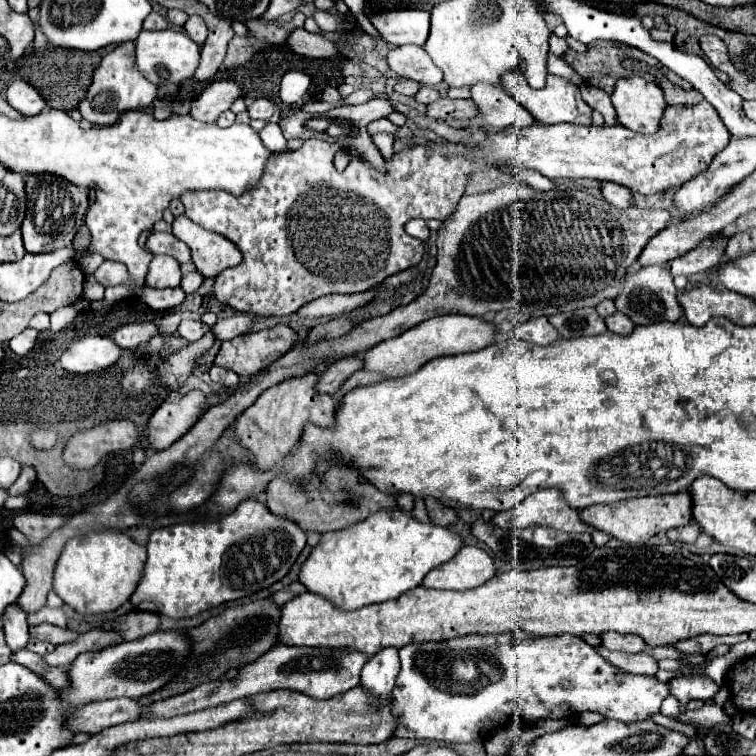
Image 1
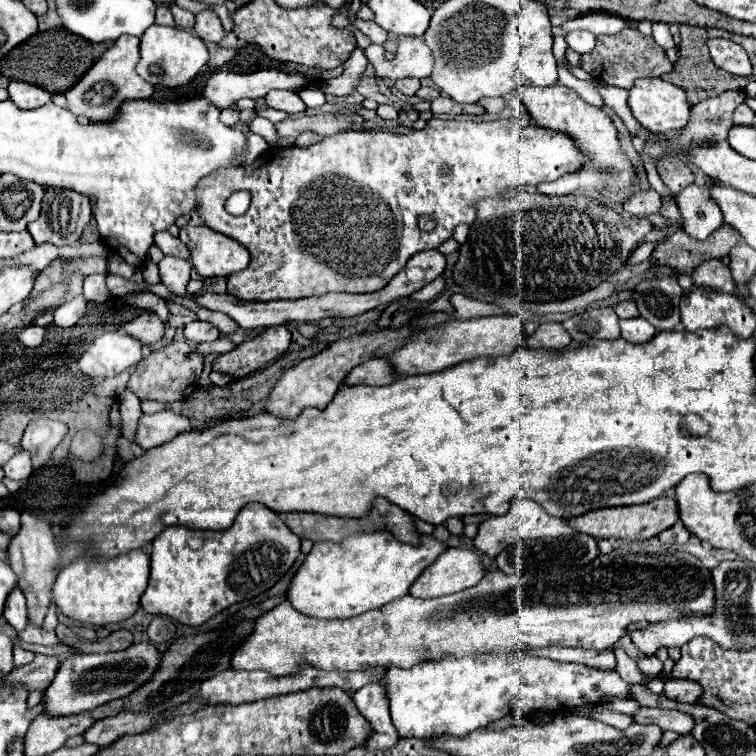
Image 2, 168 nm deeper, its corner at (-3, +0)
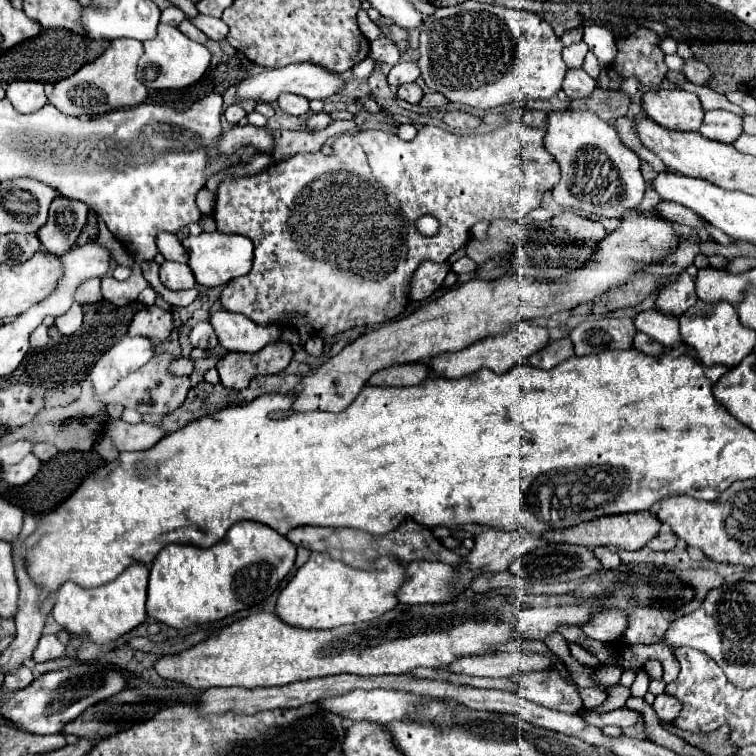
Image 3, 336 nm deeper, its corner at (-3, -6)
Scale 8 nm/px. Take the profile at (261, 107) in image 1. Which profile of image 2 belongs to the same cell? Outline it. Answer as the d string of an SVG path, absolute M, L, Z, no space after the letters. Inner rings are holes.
M270 91L264 97L264 101L266 101L268 107L286 111L288 115L298 115L298 113L302 113L306 109L304 101L300 99L300 95L296 91Z

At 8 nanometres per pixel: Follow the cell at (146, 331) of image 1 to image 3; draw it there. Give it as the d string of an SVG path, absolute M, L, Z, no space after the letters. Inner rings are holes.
M152 305L134 315L134 319L128 327L128 335L148 337L156 345L156 343L162 343L164 339L168 339L172 329L174 329L172 313L160 309L158 305Z

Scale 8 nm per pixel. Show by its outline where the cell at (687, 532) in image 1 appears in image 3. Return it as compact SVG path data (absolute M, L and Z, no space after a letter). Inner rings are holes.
M662 525L660 533L654 537L652 543L648 543L648 547L650 549L660 549L660 551L674 549L676 547L676 541L678 541L678 537L672 533L672 529L668 529L668 525Z

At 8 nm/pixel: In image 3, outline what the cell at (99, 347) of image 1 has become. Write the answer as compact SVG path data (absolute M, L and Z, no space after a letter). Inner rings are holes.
M122 337L90 369L96 393L108 393L122 377L146 365L154 355L154 345L146 337Z

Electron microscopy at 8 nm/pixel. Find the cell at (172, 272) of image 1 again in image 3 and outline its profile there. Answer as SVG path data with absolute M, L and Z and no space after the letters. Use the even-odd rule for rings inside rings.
M164 261L160 265L160 281L164 283L164 287L172 291L190 289L196 285L192 269L184 263L174 263L174 261Z

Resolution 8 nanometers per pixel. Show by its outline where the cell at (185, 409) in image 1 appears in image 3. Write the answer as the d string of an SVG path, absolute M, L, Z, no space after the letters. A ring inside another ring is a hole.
M110 419L106 423L106 435L114 441L118 451L144 451L156 445L166 431L154 423L130 425L122 419Z

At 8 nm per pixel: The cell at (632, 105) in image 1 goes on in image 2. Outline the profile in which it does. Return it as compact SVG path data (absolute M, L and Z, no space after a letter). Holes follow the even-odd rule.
M638 79L634 87L630 89L628 105L638 119L638 123L652 131L652 133L668 133L668 131L680 131L686 127L690 119L690 103L686 105L686 93L684 89L676 87L674 83L662 81L662 79Z

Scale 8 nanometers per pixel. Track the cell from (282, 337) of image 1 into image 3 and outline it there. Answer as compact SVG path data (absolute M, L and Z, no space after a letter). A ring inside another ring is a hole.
M286 341L268 343L256 353L244 355L238 351L226 353L216 371L220 373L220 383L228 389L244 389L248 387L250 379L256 375L276 375L288 367L292 359L292 347Z

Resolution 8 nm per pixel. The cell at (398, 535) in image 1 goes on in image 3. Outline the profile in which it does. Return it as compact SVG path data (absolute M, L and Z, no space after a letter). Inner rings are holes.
M314 551L282 589L276 603L276 615L294 627L306 629L332 629L376 619L398 605L398 591L404 585L404 571L406 567L394 557L378 557L374 559L374 569L366 571L334 561L326 553Z

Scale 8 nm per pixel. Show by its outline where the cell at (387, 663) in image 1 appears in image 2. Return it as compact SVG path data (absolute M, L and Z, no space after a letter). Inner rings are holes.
M370 683L354 693L354 703L360 709L360 713L368 719L372 727L372 735L368 737L366 747L372 751L394 747L398 743L398 731L392 725L390 711L388 711L388 699L384 699L384 687L378 683Z

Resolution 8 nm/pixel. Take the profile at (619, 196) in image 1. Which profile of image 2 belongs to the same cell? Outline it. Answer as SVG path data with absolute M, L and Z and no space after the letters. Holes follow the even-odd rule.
M654 189L638 191L624 201L624 211L630 217L644 217L650 213L658 213L662 207L662 197Z

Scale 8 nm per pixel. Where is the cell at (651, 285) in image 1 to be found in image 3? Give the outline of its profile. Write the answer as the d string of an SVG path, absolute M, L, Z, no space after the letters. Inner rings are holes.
M682 273L678 281L674 281L672 285L664 287L658 297L656 297L656 309L664 315L672 315L672 317L682 317L694 303L698 301L696 295L696 287L692 283L692 279L688 277L688 273Z

